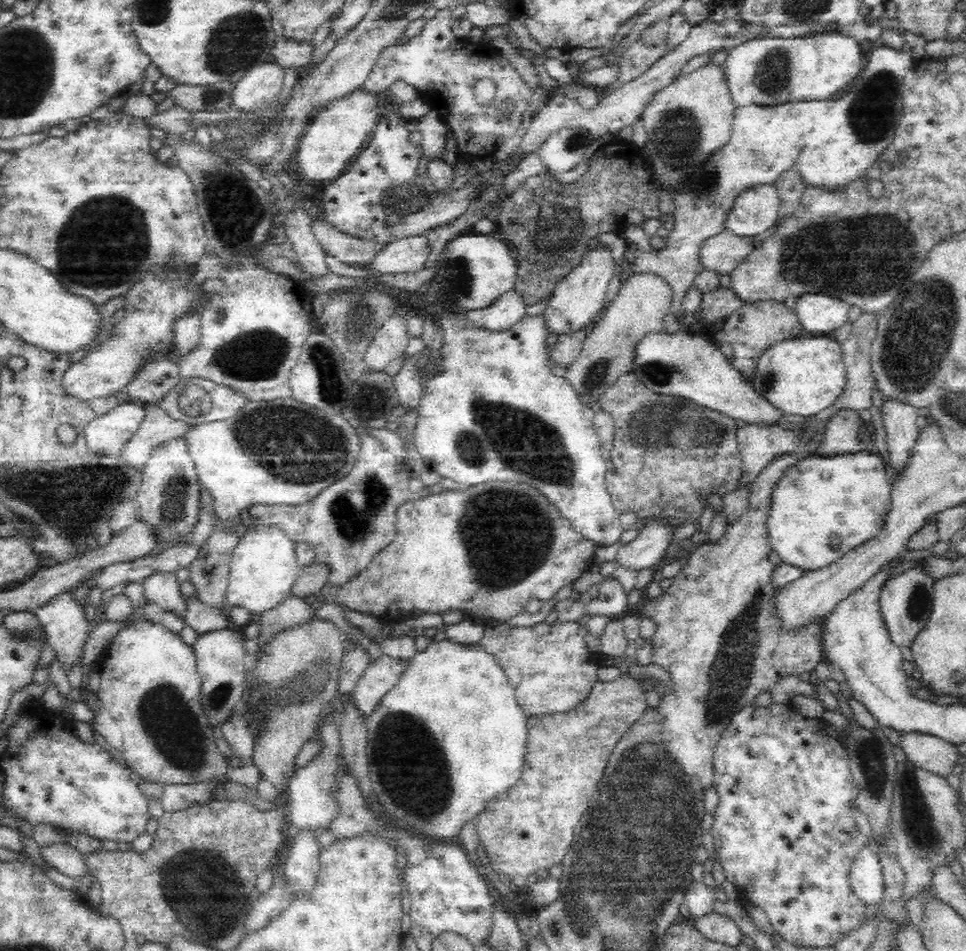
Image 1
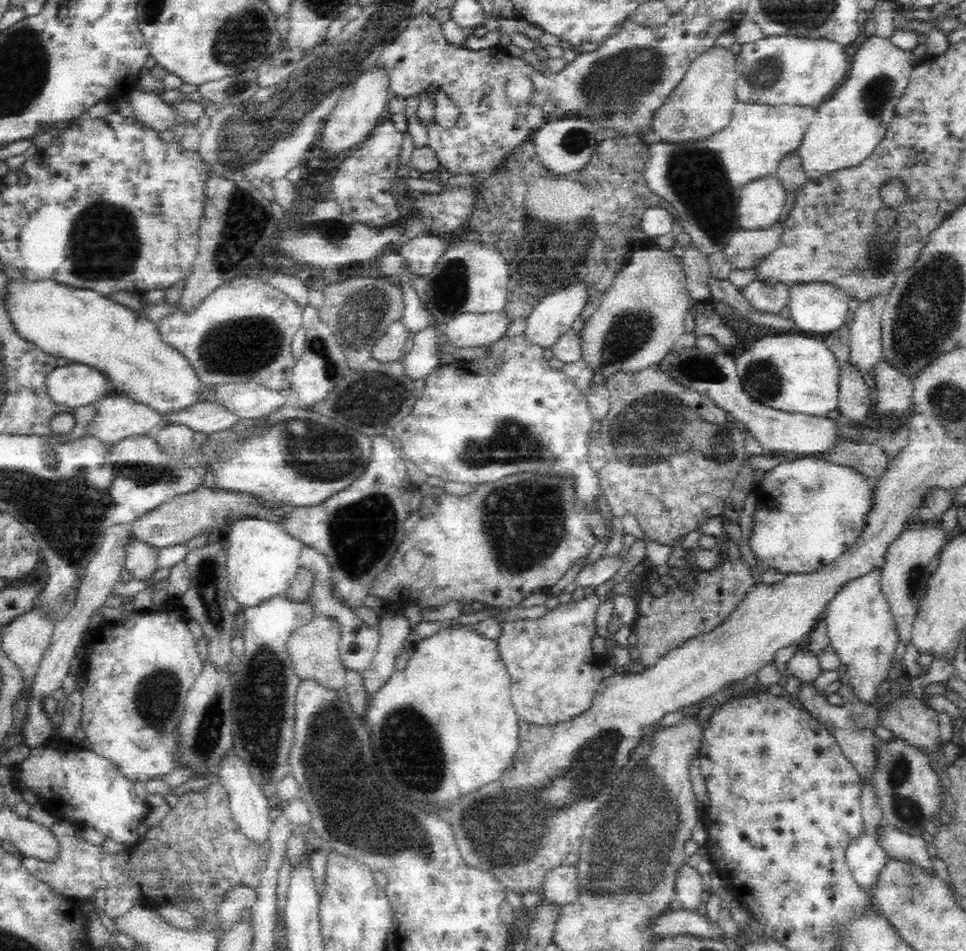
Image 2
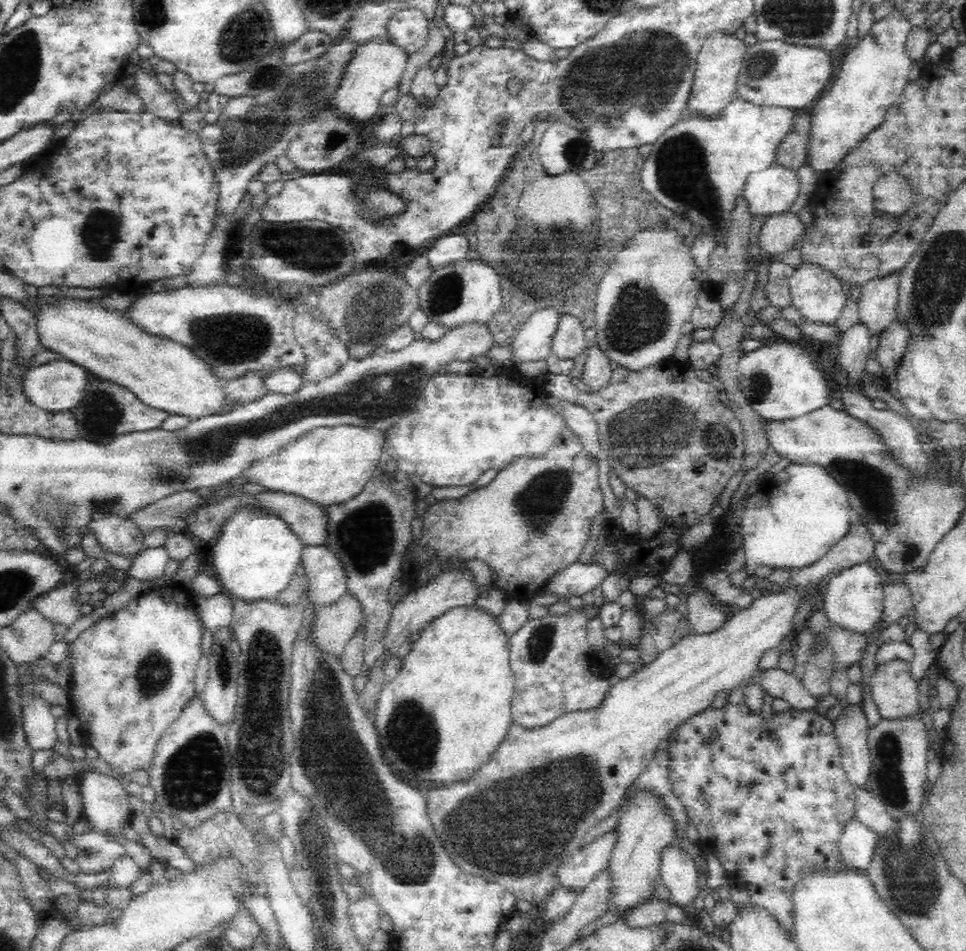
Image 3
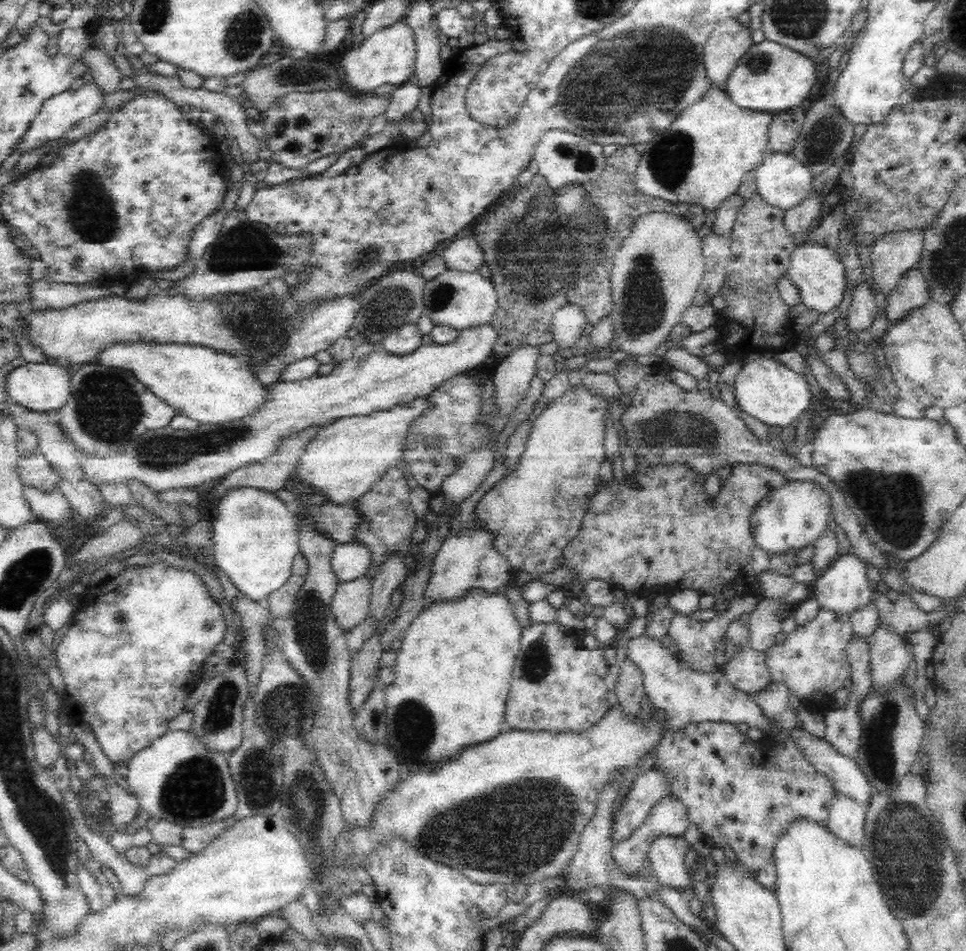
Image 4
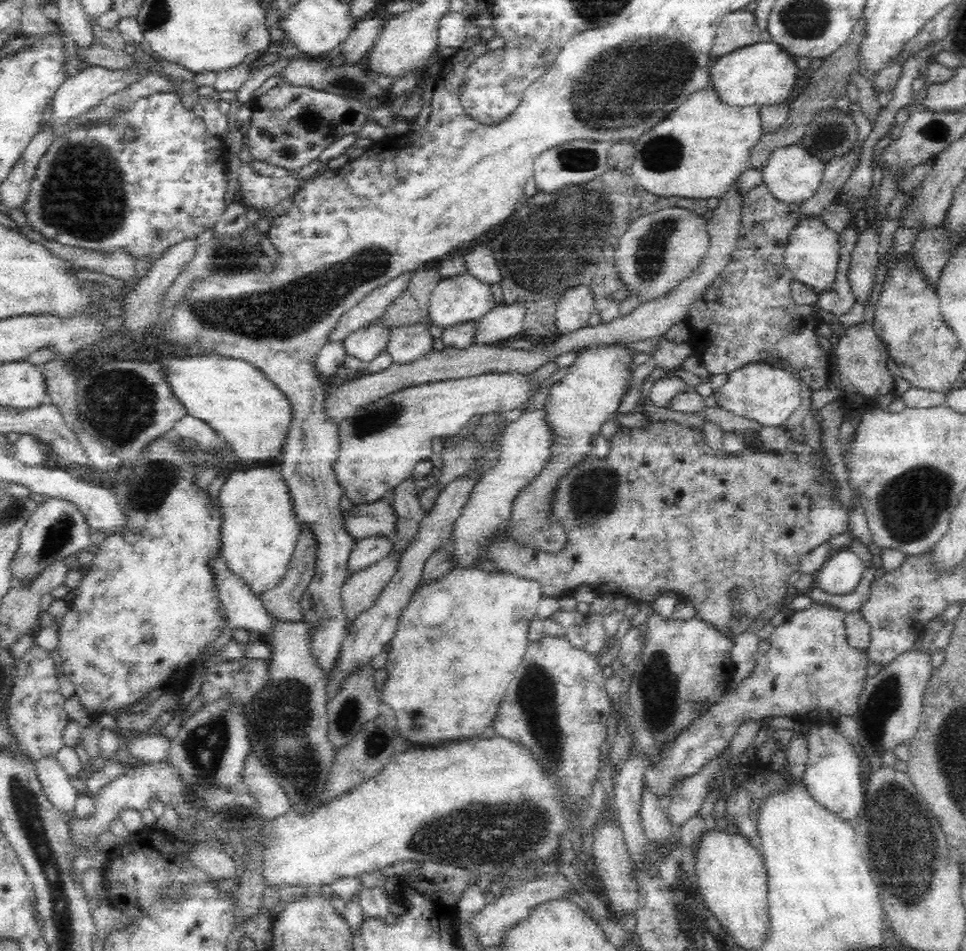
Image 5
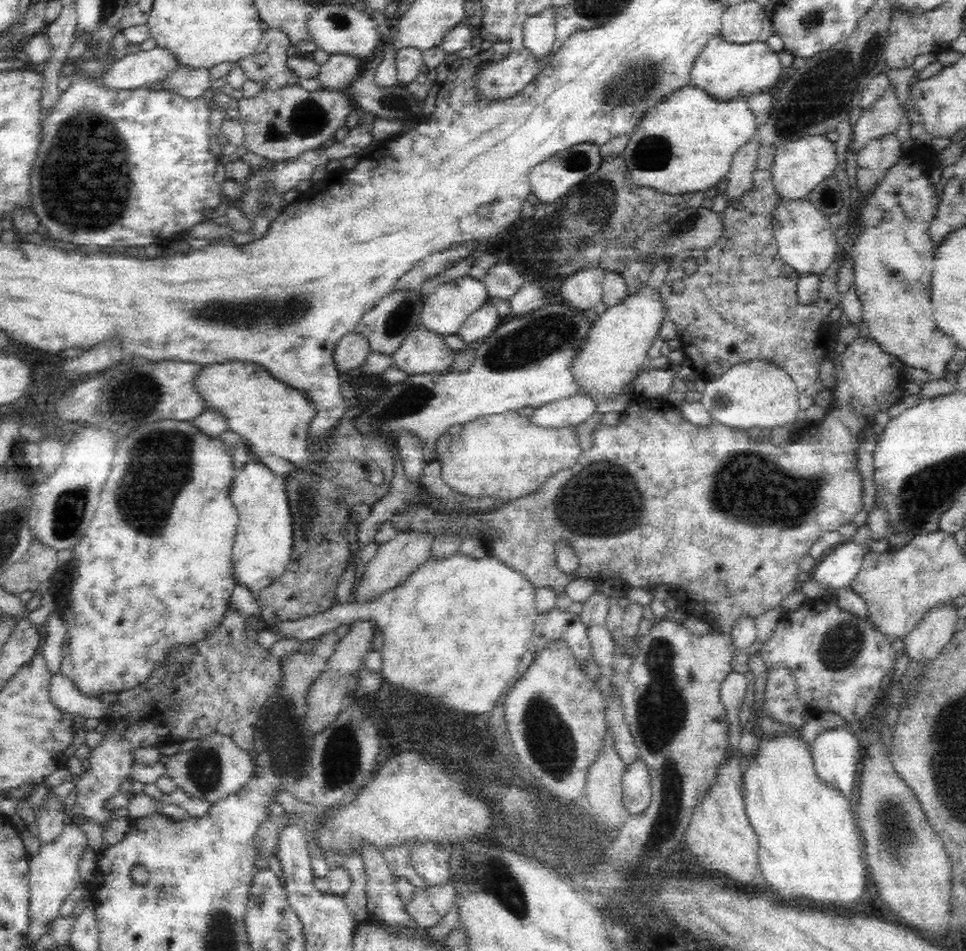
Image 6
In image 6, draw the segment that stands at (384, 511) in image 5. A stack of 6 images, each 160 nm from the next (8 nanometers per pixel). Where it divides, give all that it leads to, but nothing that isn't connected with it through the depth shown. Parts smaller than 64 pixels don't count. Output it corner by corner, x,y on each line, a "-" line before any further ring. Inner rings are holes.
858,334
850,341
846,343
844,352
840,352
833,361
836,384
831,389
833,393
832,406
828,408
828,416
824,420
824,426
822,426
822,436
826,436
826,440
830,440
830,442
818,442
818,444
814,444
814,442
796,442
796,444
788,443
784,448
776,448
762,440
760,444
748,444
748,448
732,448
728,444
730,432
726,430
725,425
718,425
716,428
695,426
687,422
677,409
664,398
650,397
649,399
643,399
634,396
630,407
620,413
621,421
618,422
617,426
597,427
596,432
593,434
593,449
580,451
572,465
564,466
564,468
560,468
555,473
552,472
532,492
528,492
528,494
513,500
508,500
502,506
487,513
462,513
453,512
452,510
442,513
435,512
427,504
416,503
408,506
408,508
394,508
390,512
390,518
388,518
386,523
390,523
390,527
397,533
410,532
424,536
430,535
433,539
452,536
460,540
460,542
464,538
472,538
474,542
482,540
484,546
486,546
488,557
492,557
500,561
501,564
506,564
509,568
524,574
528,580
533,582
537,589
550,588
557,595
564,594
567,584
580,577
591,579
596,583
603,583
604,580
618,581
621,582
626,590
644,588
644,590
651,591
656,586
660,586
660,584
668,584
671,595
675,598
675,603
679,604
689,614
692,622
698,624
699,627
711,628
711,630
730,634
730,631
740,619
746,618
757,621
768,610
778,608
785,595
789,595
794,591
796,575
799,572
799,560
807,554
811,544
816,542
825,532
837,531
839,525
843,523
850,524
853,516
861,510
861,481
855,466
856,449
858,448
856,436
864,426
868,424
874,425
875,413
879,410
894,408
894,404
898,404
902,400
905,386
901,376
903,364
893,355
883,352
874,337
870,334
866,336
-
836,443
838,443
838,452
834,452
834,448
832,448
832,444
-
846,444
848,444
848,450
851,450
851,468
848,468
846,452
842,452
842,448
846,448
-
558,538
570,538
573,546
578,551
580,565
572,573
563,574
555,564
554,556
556,554
552,546
554,546
554,542

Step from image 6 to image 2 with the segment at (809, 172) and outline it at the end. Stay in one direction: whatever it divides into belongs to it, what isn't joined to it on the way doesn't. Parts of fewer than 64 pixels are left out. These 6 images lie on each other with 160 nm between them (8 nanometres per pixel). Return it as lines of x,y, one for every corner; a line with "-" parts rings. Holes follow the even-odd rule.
773,175
745,184
737,206
739,228
765,229
775,224
784,200
784,189

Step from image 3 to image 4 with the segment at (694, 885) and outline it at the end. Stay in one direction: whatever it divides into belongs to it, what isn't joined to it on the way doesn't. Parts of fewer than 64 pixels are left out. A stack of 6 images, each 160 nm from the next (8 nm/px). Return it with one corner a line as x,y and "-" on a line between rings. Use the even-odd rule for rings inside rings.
682,835
654,840
648,864
659,884
670,886
680,894
694,884
699,870
695,855

